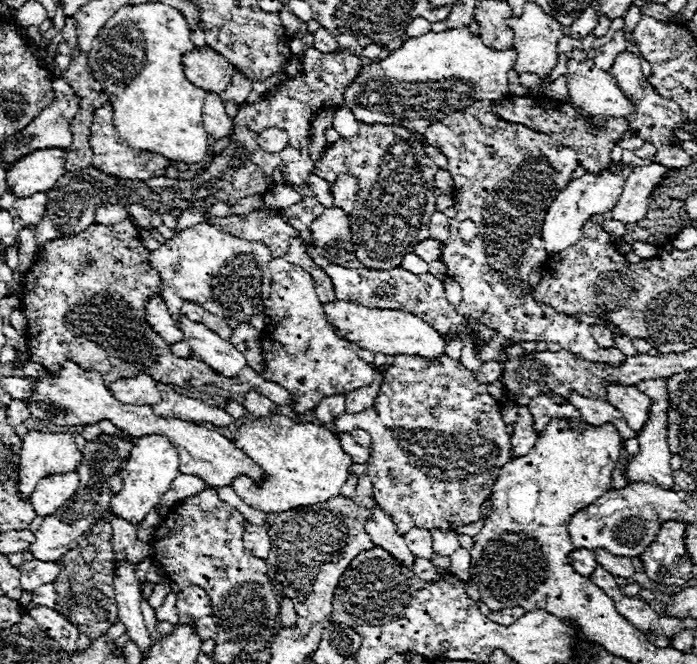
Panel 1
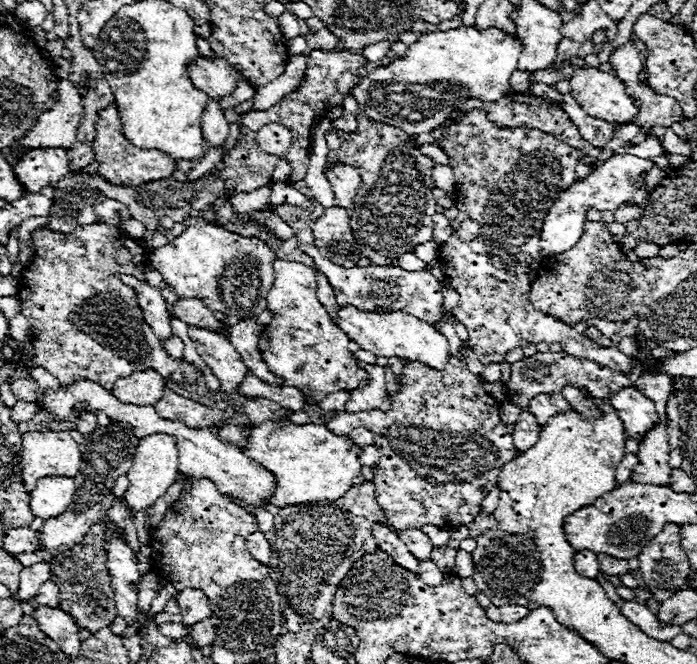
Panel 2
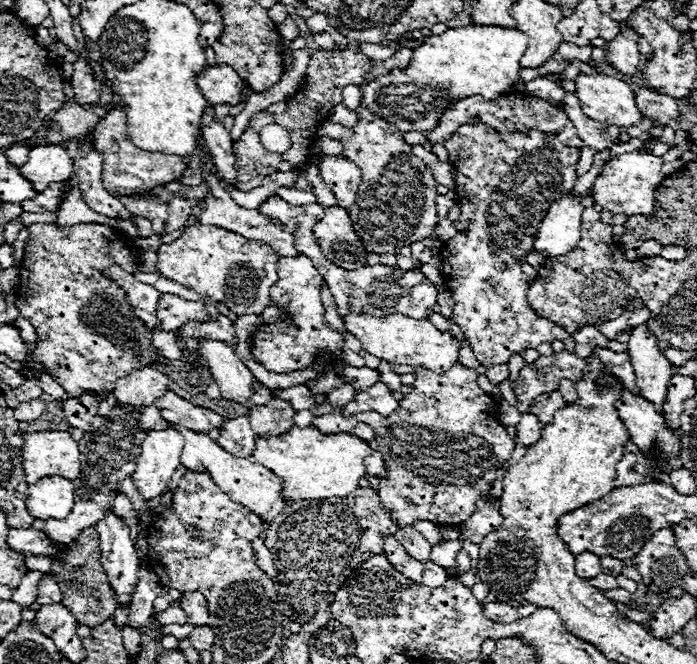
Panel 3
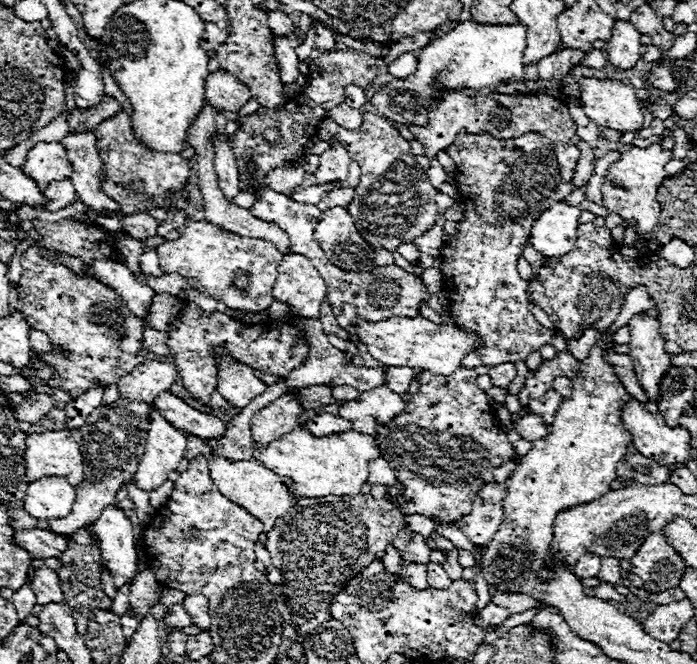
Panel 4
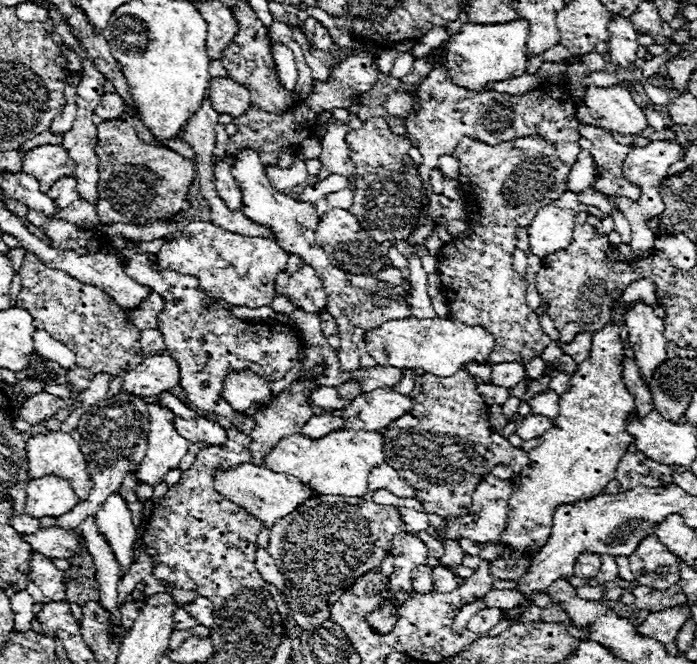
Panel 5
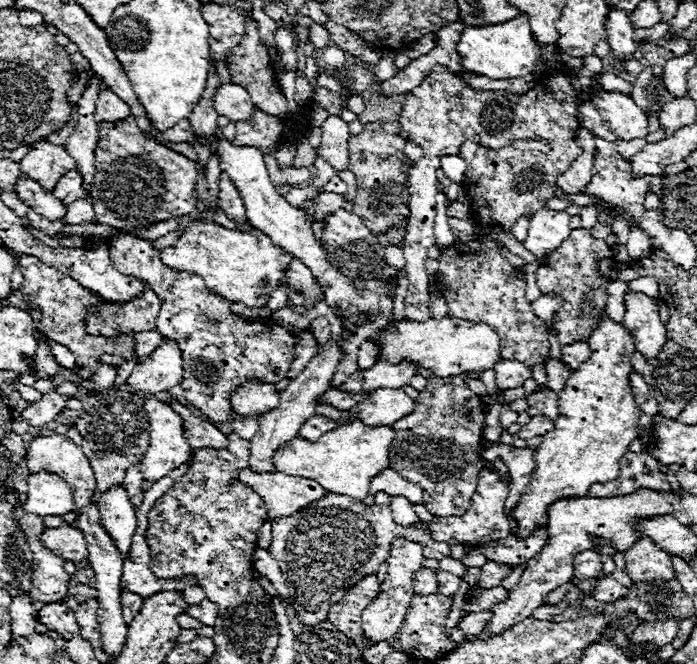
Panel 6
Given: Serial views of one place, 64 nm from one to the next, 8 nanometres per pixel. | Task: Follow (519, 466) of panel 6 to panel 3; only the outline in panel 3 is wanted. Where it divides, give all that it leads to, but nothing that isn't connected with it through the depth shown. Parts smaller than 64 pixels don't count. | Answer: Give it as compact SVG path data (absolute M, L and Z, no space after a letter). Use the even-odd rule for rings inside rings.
M456 364L452 372L444 376L428 372L426 368L416 368L416 382L414 390L400 400L400 408L384 418L376 412L366 412L364 416L340 416L340 414L324 414L312 420L314 428L320 428L322 434L340 434L348 432L356 426L356 422L366 422L374 428L376 440L382 442L382 452L386 454L384 462L388 468L388 478L380 480L378 496L386 508L392 510L392 518L400 526L410 526L416 518L432 520L434 524L460 524L468 520L474 512L474 502L482 492L492 488L496 476L482 476L494 474L512 454L514 440L506 434L506 428L494 418L496 416L496 402L490 394L486 394L476 378L478 374L462 364Z

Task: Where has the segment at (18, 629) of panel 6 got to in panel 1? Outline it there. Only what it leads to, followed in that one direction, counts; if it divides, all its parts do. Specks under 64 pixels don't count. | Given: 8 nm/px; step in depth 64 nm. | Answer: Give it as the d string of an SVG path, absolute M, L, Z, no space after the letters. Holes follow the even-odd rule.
M30 560L20 566L20 588L24 592L34 592L40 584L56 580L60 574L60 566L56 562Z

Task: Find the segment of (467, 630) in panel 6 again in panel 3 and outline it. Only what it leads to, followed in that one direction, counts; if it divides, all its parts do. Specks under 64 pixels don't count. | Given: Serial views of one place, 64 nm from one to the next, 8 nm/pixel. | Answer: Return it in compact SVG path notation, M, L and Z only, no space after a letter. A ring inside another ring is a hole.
M490 602L490 604L484 604L482 614L488 620L492 620L492 622L508 624L508 622L514 622L514 620L520 620L520 618L532 614L534 610L536 610L534 604L526 604L526 606L520 606L520 608L512 608L512 606L502 604L502 602Z

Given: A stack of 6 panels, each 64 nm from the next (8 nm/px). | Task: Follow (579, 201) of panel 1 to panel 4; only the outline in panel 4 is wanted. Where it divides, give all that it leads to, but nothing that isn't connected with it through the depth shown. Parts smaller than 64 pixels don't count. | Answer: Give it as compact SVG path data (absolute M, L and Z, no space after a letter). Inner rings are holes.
M652 144L648 148L632 148L630 152L622 154L622 158L618 162L614 162L610 166L610 170L606 172L606 180L602 184L602 196L604 196L604 206L622 216L624 220L634 220L636 222L636 232L638 236L646 236L650 234L650 230L656 226L658 216L662 212L660 202L656 200L656 192L662 184L662 180L666 178L664 166L672 160L672 150L664 150L662 144ZM610 178L616 178L620 184L626 186L626 190L618 188L618 186L610 186ZM562 202L540 214L530 230L530 244L542 256L562 256L574 248L580 210Z

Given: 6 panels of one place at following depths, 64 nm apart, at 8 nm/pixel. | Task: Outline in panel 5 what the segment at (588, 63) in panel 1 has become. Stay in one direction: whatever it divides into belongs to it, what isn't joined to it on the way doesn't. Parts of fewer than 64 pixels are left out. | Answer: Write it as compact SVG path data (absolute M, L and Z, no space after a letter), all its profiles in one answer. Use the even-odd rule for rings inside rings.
M622 86L610 88L586 88L586 106L592 116L598 118L602 128L618 132L622 136L640 136L646 128L646 116L640 106L636 106L630 90Z

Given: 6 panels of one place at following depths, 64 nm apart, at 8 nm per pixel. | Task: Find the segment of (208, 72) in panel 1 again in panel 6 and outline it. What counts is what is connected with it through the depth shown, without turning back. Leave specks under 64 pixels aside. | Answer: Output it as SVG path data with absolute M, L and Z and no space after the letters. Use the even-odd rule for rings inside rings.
M222 84L220 92L214 96L214 108L230 122L238 122L248 120L256 106L252 104L248 90L240 88L238 84Z

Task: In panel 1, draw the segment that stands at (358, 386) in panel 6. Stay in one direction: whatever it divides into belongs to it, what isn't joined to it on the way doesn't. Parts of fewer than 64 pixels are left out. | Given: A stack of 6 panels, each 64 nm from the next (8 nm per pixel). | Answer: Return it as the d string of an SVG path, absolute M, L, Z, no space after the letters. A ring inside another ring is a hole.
M334 394L334 396L326 396L320 400L320 404L314 410L314 416L322 422L322 424L330 424L336 416L340 416L344 412L344 394Z

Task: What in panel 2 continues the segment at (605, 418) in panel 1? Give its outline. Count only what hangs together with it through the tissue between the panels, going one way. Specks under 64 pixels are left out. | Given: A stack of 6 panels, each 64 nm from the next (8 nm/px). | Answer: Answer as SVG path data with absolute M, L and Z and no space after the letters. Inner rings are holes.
M572 384L564 386L562 396L568 400L568 404L570 404L576 412L584 414L586 418L598 418L598 416L602 414L602 412L600 412L600 408L598 408L598 406L594 406L592 402L588 402L588 400L582 396L582 392L580 392L576 386L572 386Z

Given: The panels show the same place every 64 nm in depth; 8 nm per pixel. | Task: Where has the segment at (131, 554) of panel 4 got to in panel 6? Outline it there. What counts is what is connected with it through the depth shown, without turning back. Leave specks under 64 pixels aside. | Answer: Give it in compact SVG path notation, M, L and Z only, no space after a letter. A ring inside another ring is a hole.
M122 484L110 486L106 492L102 492L98 500L98 510L102 514L102 524L120 546L122 556L128 556L132 536L136 532L136 508L130 502L130 496Z

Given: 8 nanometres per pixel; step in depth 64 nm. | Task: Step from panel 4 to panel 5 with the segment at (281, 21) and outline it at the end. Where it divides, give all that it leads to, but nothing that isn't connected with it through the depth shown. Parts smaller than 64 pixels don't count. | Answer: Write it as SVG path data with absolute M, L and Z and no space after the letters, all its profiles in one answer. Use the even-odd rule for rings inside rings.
M276 20L272 22L270 36L272 36L272 40L282 42L282 44L288 44L288 42L292 40L292 32L290 32L290 28L288 28L286 24L282 24L282 22L276 22Z

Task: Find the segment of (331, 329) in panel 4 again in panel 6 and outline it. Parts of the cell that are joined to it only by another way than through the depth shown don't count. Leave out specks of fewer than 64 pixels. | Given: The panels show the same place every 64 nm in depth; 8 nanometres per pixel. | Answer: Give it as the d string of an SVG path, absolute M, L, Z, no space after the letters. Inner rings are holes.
M316 318L312 324L312 334L320 344L324 344L332 334L330 334L330 322L326 318Z

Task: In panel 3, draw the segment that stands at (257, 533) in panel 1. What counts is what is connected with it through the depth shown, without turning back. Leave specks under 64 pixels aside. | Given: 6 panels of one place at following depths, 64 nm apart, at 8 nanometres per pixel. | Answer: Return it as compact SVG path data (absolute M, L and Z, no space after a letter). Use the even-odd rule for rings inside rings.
M256 538L256 542L254 542L252 548L254 548L256 566L260 566L270 578L276 578L276 568L274 568L274 564L272 564L272 554L270 554L270 550L264 546L264 540Z

